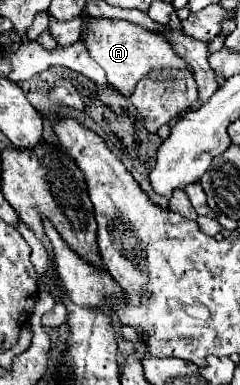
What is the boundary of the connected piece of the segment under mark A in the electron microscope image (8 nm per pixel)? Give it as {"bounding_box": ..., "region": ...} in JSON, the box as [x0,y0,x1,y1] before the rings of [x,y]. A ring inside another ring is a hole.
{"bounding_box":[80,17,186,95],"region":[[[86,17],[80,41],[84,43],[90,57],[106,71],[108,83],[122,95],[132,95],[136,83],[156,67],[186,67],[186,63],[174,55],[172,47],[160,33],[152,33],[124,19]]]}

